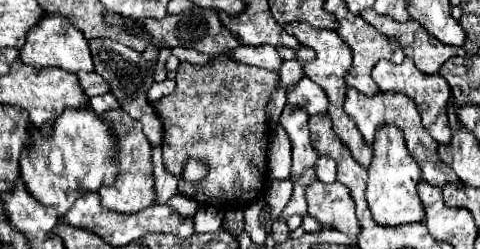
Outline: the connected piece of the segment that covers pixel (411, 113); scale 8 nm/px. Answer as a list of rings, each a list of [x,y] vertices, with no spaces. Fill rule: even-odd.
[[[348,87],[346,89],[346,99],[344,99],[344,111],[348,113],[348,117],[356,123],[356,127],[360,129],[362,137],[366,139],[368,145],[372,145],[372,137],[378,129],[378,125],[382,123],[392,123],[396,125],[402,133],[404,133],[404,139],[406,139],[406,147],[408,147],[408,153],[414,157],[414,161],[420,165],[422,169],[422,177],[430,183],[430,185],[444,185],[444,183],[458,183],[460,179],[456,177],[456,173],[452,173],[452,167],[444,165],[444,161],[440,161],[438,157],[438,143],[430,137],[430,133],[424,129],[422,121],[420,121],[420,115],[418,115],[418,109],[414,105],[414,101],[402,93],[394,93],[394,91],[380,91],[372,97]]]

